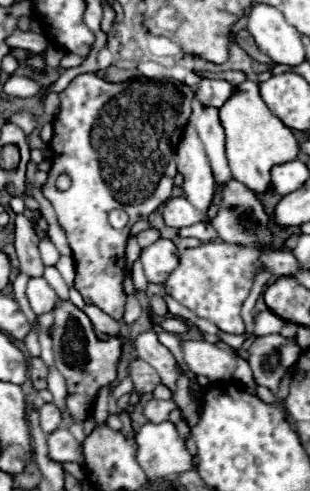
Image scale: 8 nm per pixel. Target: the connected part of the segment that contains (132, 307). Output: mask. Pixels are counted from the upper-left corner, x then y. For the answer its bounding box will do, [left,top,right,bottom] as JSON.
[124,295,142,325]

